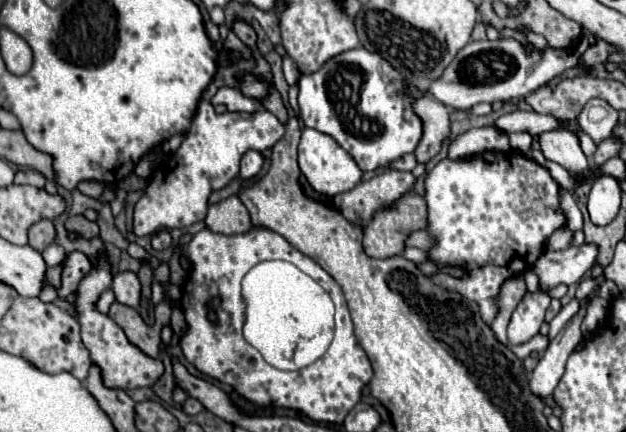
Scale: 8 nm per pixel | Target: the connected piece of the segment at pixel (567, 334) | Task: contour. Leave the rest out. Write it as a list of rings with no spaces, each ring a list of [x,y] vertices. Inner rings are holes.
[[[588,296],[580,300],[580,310],[568,320],[568,324],[560,330],[560,334],[554,340],[550,340],[548,350],[540,358],[538,366],[534,368],[534,372],[530,376],[530,388],[534,388],[536,396],[542,396],[542,398],[550,396],[554,392],[558,380],[562,378],[564,364],[566,364],[570,352],[576,348],[576,344],[582,342],[580,326],[586,316],[588,304],[590,304]]]

